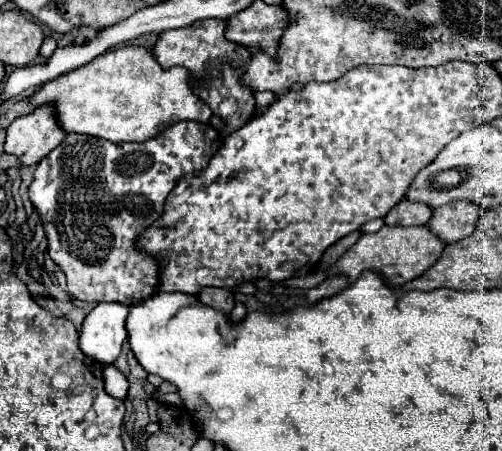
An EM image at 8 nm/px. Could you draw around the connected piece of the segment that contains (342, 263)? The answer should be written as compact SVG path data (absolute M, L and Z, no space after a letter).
M381 227L377 233L361 235L359 241L345 253L341 259L329 269L329 275L343 273L351 283L357 281L357 277L363 271L375 271L379 273L391 287L401 287L419 275L423 275L439 257L445 243L439 241L427 227Z

